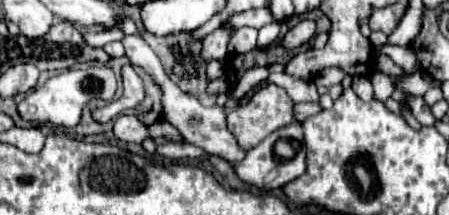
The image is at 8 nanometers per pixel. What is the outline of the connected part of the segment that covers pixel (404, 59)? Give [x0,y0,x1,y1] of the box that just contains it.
[380,45,420,75]

